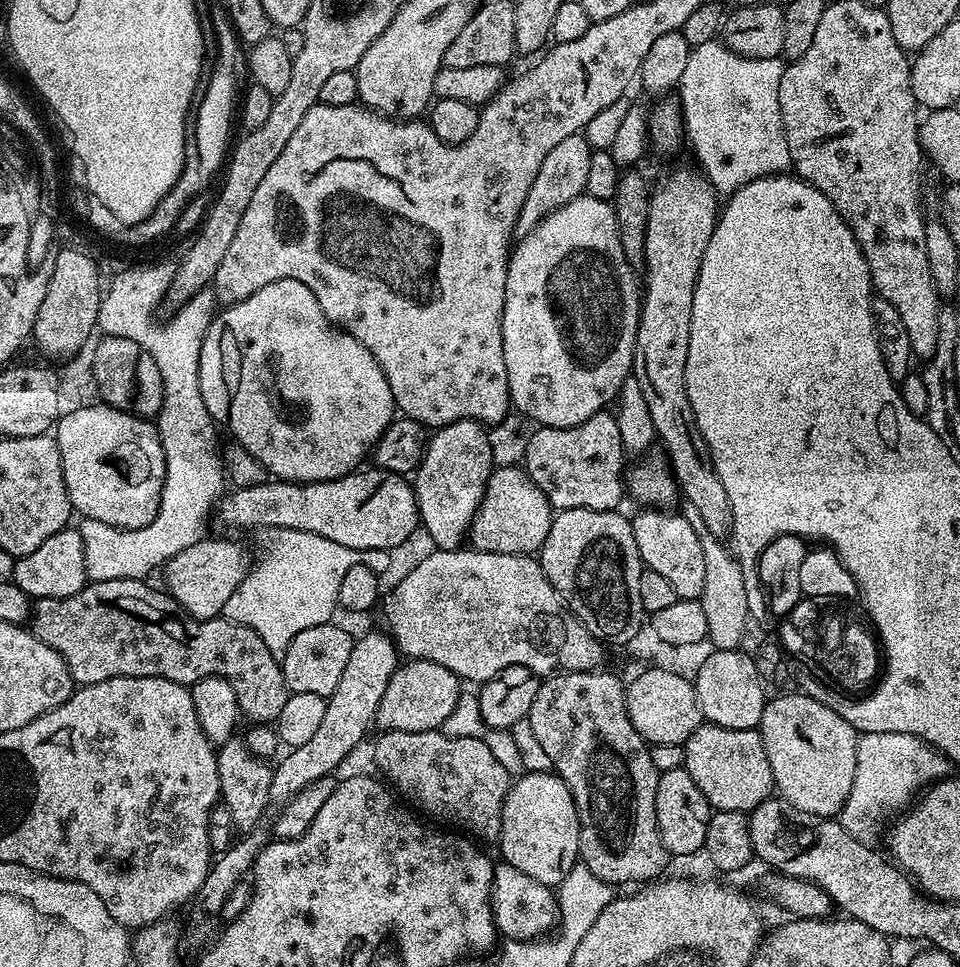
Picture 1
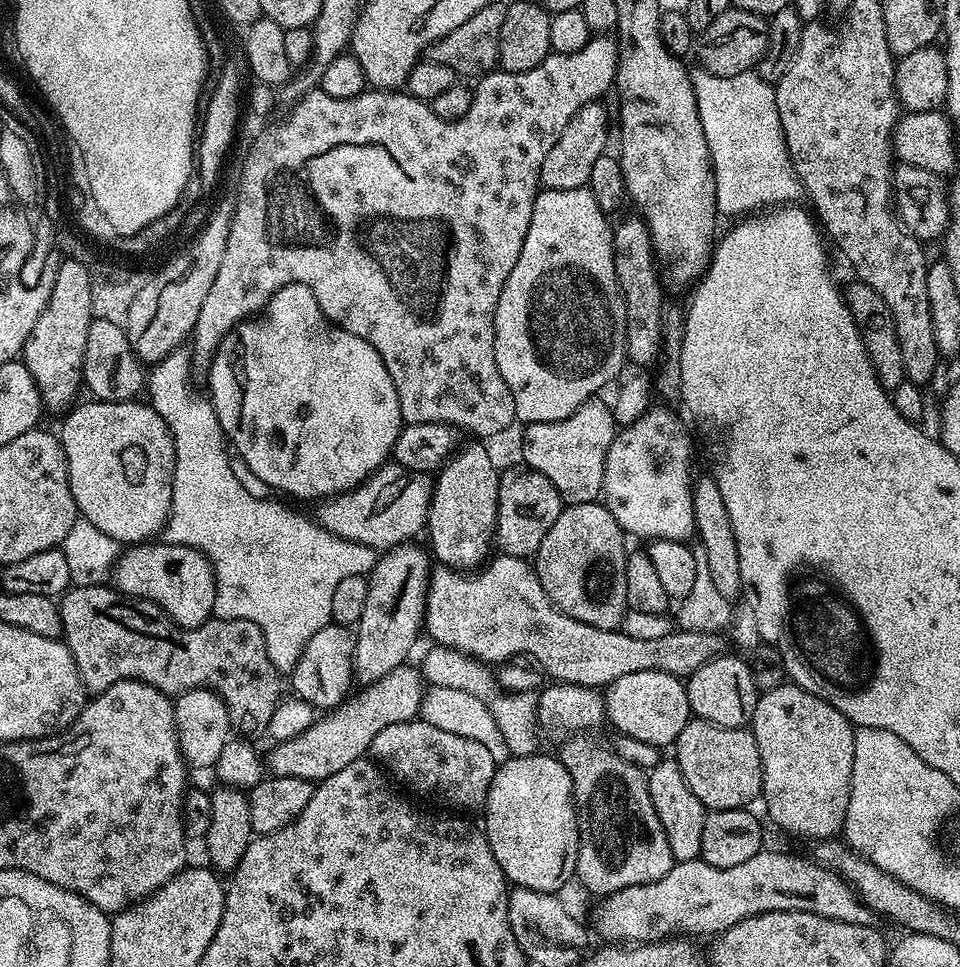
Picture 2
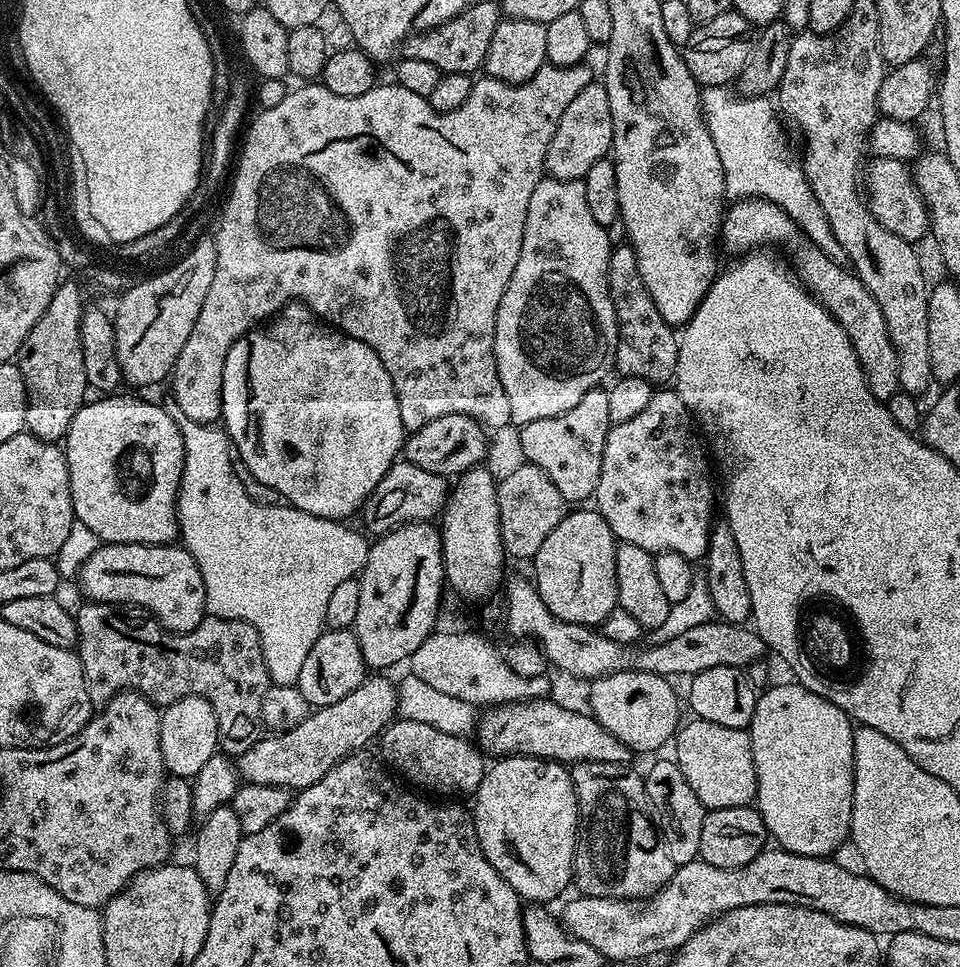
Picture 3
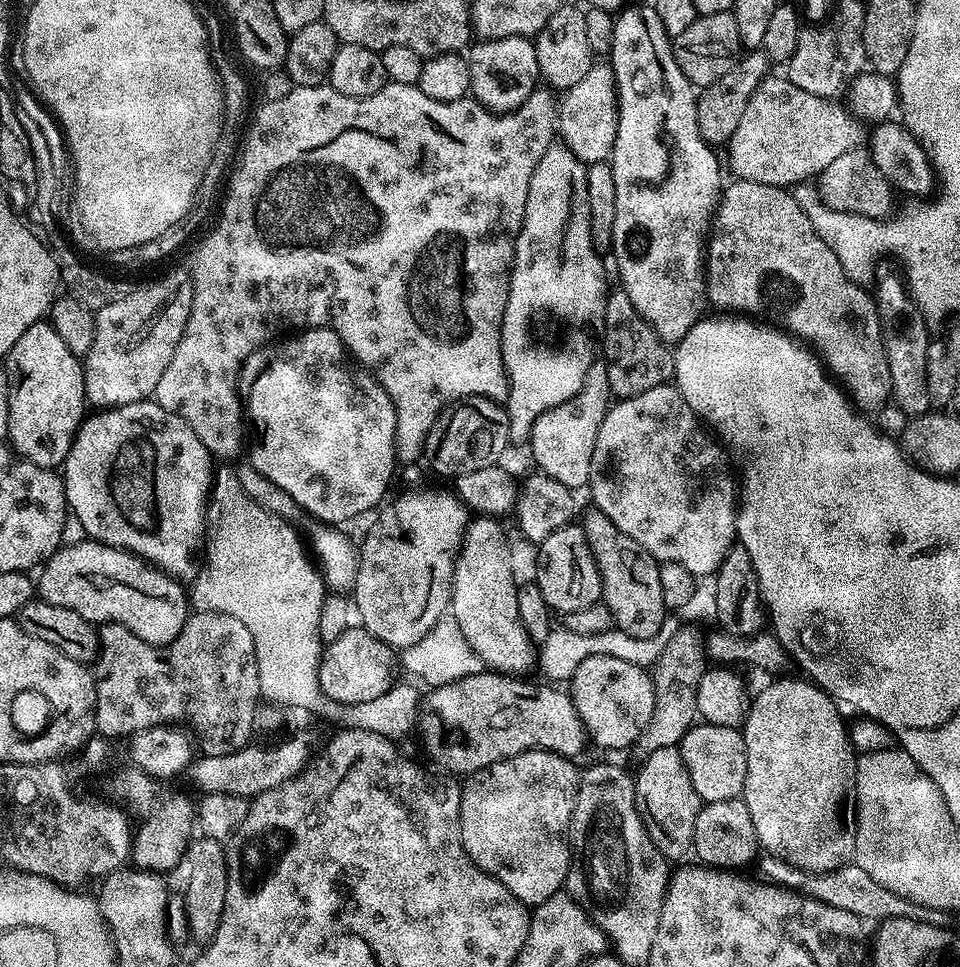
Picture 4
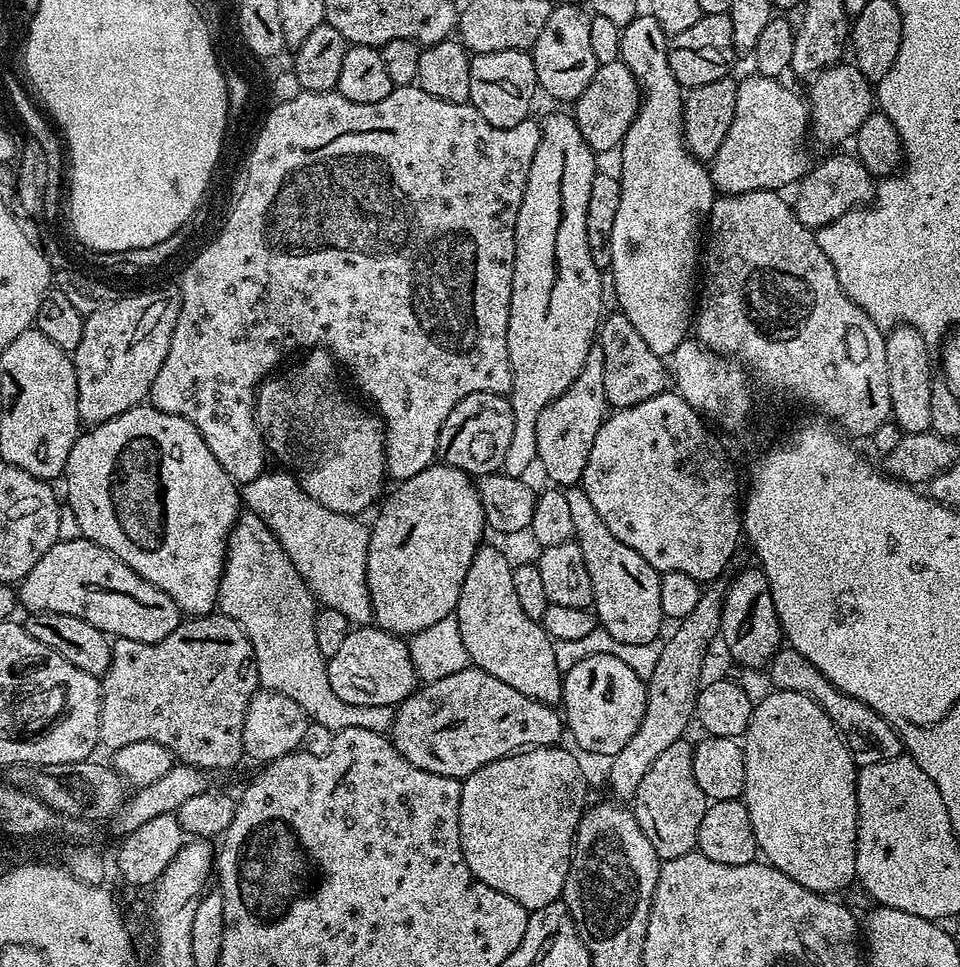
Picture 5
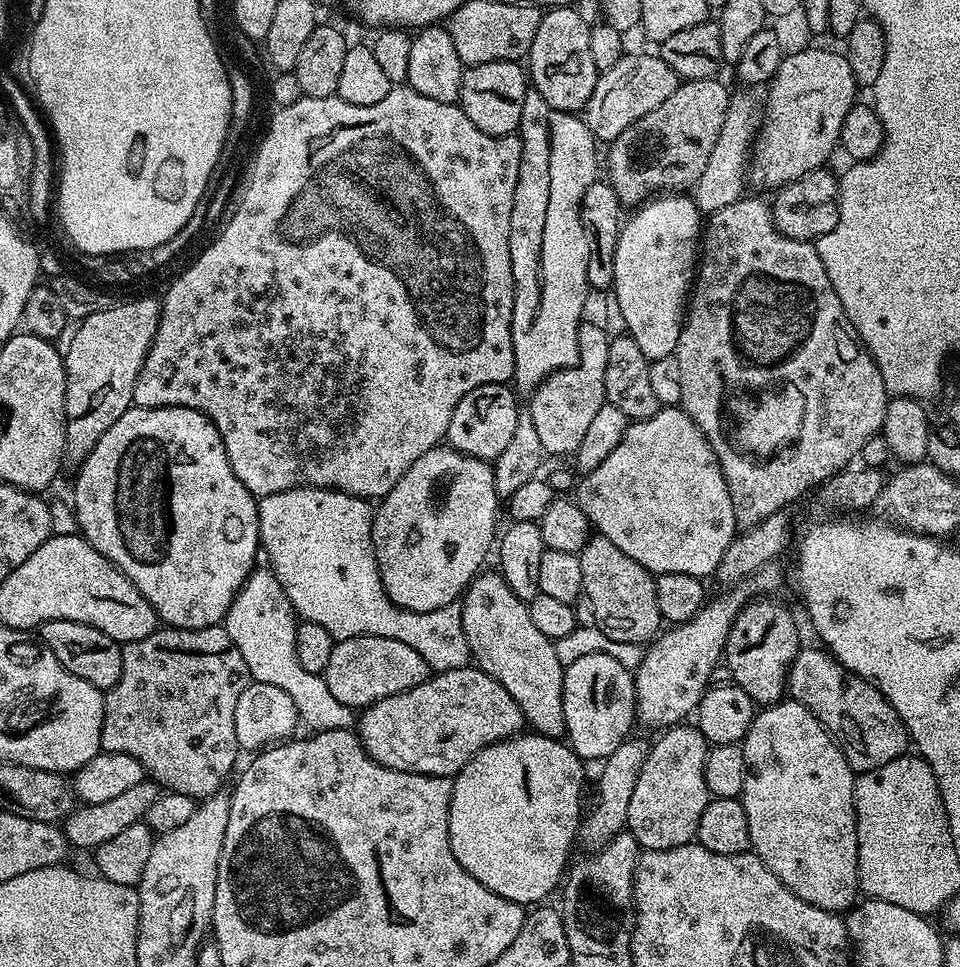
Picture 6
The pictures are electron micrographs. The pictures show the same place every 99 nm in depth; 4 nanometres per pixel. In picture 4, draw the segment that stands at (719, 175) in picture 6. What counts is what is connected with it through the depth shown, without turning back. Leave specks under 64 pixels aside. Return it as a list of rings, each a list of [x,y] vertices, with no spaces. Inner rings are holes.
[[[770,74],[751,95],[738,128],[728,139],[730,160],[739,179],[792,188],[794,184],[800,184],[811,176],[812,179],[819,177],[820,172],[826,170],[826,166],[830,166],[834,158],[846,154],[846,150],[861,147],[866,140],[866,130],[864,134],[863,127],[865,125],[847,107],[839,108],[836,102],[828,101],[823,96],[814,96],[794,86],[787,77],[778,78],[776,74]]]

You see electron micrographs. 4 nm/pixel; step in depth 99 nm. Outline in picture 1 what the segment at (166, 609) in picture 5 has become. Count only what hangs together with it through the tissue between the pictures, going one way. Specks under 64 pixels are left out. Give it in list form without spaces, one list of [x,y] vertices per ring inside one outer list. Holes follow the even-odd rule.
[[[205,538],[186,546],[174,558],[170,558],[162,569],[163,587],[184,607],[193,620],[214,620],[223,613],[230,594],[238,590],[242,578],[248,576],[250,559],[240,544],[232,540]]]

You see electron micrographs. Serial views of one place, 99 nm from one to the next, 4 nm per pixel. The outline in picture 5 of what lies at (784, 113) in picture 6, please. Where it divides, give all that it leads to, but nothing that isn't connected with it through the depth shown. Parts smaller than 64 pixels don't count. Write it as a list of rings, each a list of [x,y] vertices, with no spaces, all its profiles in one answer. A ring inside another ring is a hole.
[[[841,62],[823,68],[811,77],[812,84],[806,91],[810,113],[810,136],[820,144],[840,144],[843,140],[851,141],[858,126],[866,122],[874,110],[874,88],[868,79],[856,69],[855,63]]]

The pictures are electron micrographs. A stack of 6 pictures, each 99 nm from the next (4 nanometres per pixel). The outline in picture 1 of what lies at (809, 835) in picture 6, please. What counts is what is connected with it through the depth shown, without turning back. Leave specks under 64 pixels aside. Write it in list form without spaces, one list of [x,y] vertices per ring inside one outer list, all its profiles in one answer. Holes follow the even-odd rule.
[[[781,694],[771,697],[762,710],[762,718],[758,731],[766,746],[766,754],[770,758],[770,770],[775,791],[782,797],[789,808],[797,808],[817,818],[835,817],[844,808],[846,798],[850,794],[850,786],[854,786],[854,766],[856,765],[856,742],[858,733],[846,718],[834,714],[830,706],[822,706],[812,696],[803,694]]]

